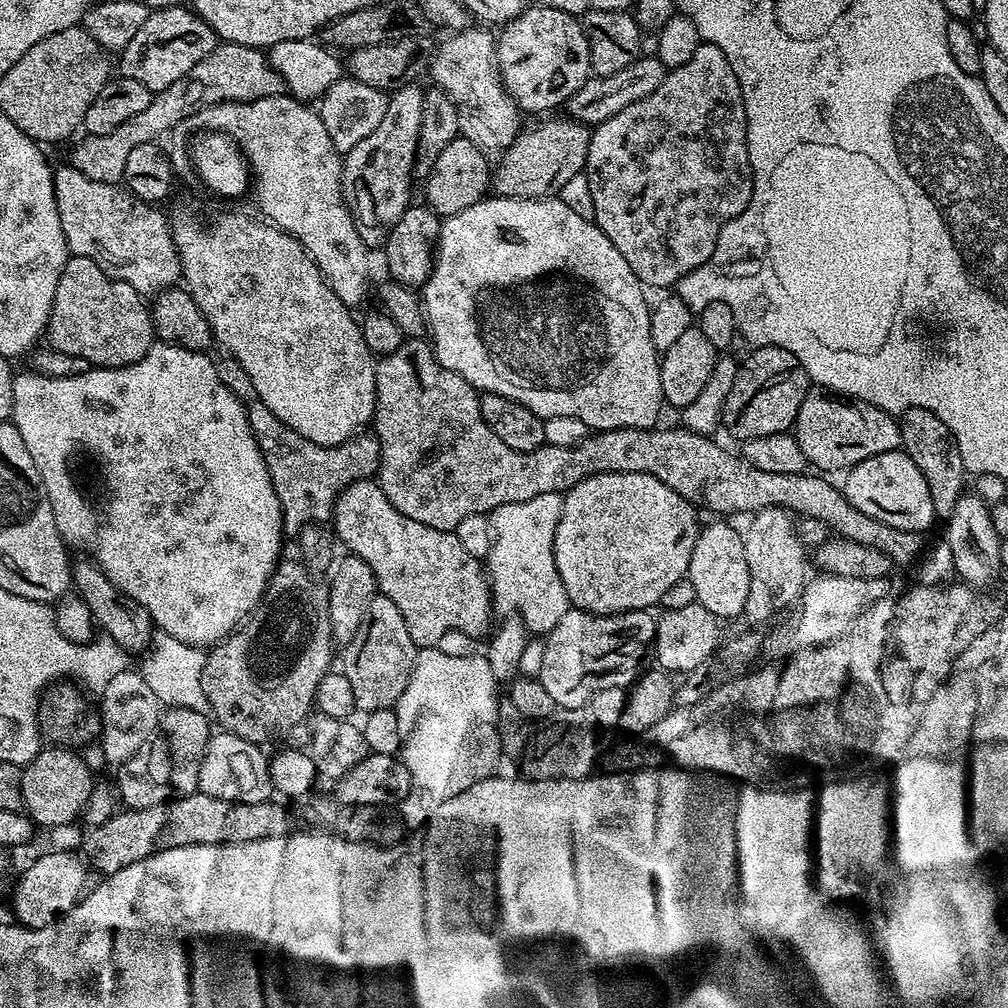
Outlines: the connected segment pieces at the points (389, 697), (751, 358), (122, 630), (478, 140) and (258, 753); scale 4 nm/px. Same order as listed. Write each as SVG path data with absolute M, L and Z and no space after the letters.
M375 594L362 605L360 613L360 625L344 648L342 670L350 682L357 709L367 714L399 704L400 695L408 685L418 649L410 638L410 630L406 630L406 622L398 606L394 606L390 598Z
M752 348L749 353L739 365L733 389L725 400L722 419L723 427L728 427L740 442L789 431L795 425L798 410L810 391L806 370L790 350Z
M80 559L84 560L75 561L72 564L72 588L75 595L80 596L82 602L86 602L86 606L90 606L90 614L95 627L103 635L118 642L118 646L122 646L125 652L143 653L151 645L154 635L154 625L146 606L138 606L138 602L134 602L134 598L122 594L122 590L118 590L118 586L114 586L114 582L110 582L110 578L106 578L106 574L98 567L95 560Z
M469 26L453 31L449 40L439 41L430 69L431 83L441 88L457 108L459 135L464 136L485 154L503 153L522 131L522 113L509 99L500 83L495 63L496 43L493 33Z
M223 730L209 735L208 745L200 759L199 791L210 794L214 798L226 798L234 802L262 802L273 795L269 757L264 756L265 749L261 745L250 742L246 738L238 738L238 734Z

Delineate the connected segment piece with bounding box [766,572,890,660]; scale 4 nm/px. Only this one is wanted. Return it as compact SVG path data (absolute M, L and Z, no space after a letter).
M825 572L819 575L805 581L796 604L798 612L786 617L771 636L769 646L767 643L766 652L777 660L785 659L796 651L820 647L837 640L852 627L853 621L870 606L871 601L890 590L887 579L842 578L829 576Z

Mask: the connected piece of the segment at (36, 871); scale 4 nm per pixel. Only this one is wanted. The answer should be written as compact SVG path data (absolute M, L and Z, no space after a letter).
M48 852L40 856L20 877L12 888L12 912L15 923L26 928L41 928L54 924L66 915L82 898L95 890L98 876L79 855L72 852Z

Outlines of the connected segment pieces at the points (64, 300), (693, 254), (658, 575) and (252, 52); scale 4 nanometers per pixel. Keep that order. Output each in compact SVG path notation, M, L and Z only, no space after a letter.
M69 255L58 278L58 290L54 290L54 302L46 329L47 347L62 350L62 354L86 358L89 366L126 368L130 364L137 364L152 349L153 343L152 313L145 297L138 295L134 286L112 279L97 264L90 262L90 258Z
M701 42L698 50L694 50L694 54L690 54L690 62L682 62L682 66L671 69L658 86L658 90L654 90L650 94L646 94L646 98L626 106L626 110L618 110L618 114L606 118L606 122L595 125L591 129L591 134L592 137L588 143L586 175L590 182L590 198L594 198L594 223L604 231L606 238L610 238L610 242L614 242L618 254L622 254L622 258L626 258L630 270L634 270L641 285L647 286L649 289L651 289L650 287L666 288L662 290L671 289L668 288L671 284L672 287L679 285L681 278L690 275L695 268L702 266L702 262L706 262L710 258L710 254L714 254L714 246L718 242L718 234L722 230L722 226L726 226L728 220L742 214L742 210L746 210L752 197L752 167L748 157L744 99L740 93L740 83L726 54L722 54L722 50L718 50L718 46Z
M603 472L568 489L563 493L558 526L554 530L554 562L558 566L558 578L562 578L562 586L566 586L569 605L584 612L596 612L600 616L611 616L613 612L639 612L659 605L662 594L666 594L666 590L670 590L674 582L685 579L688 575L690 558L694 554L694 542L702 527L701 521L696 521L696 512L694 505L678 495L670 486L666 486L650 474L641 472Z
M228 41L217 43L214 50L198 62L198 66L190 66L190 70L186 70L178 82L155 93L150 106L146 106L142 114L134 114L130 122L122 122L122 126L110 134L85 135L84 141L76 148L74 166L86 174L86 178L94 178L94 182L119 185L124 178L128 155L138 146L159 141L159 136L171 133L178 122L188 116L228 101L256 101L258 98L281 96L285 90L284 80L273 69L269 57L261 49Z

